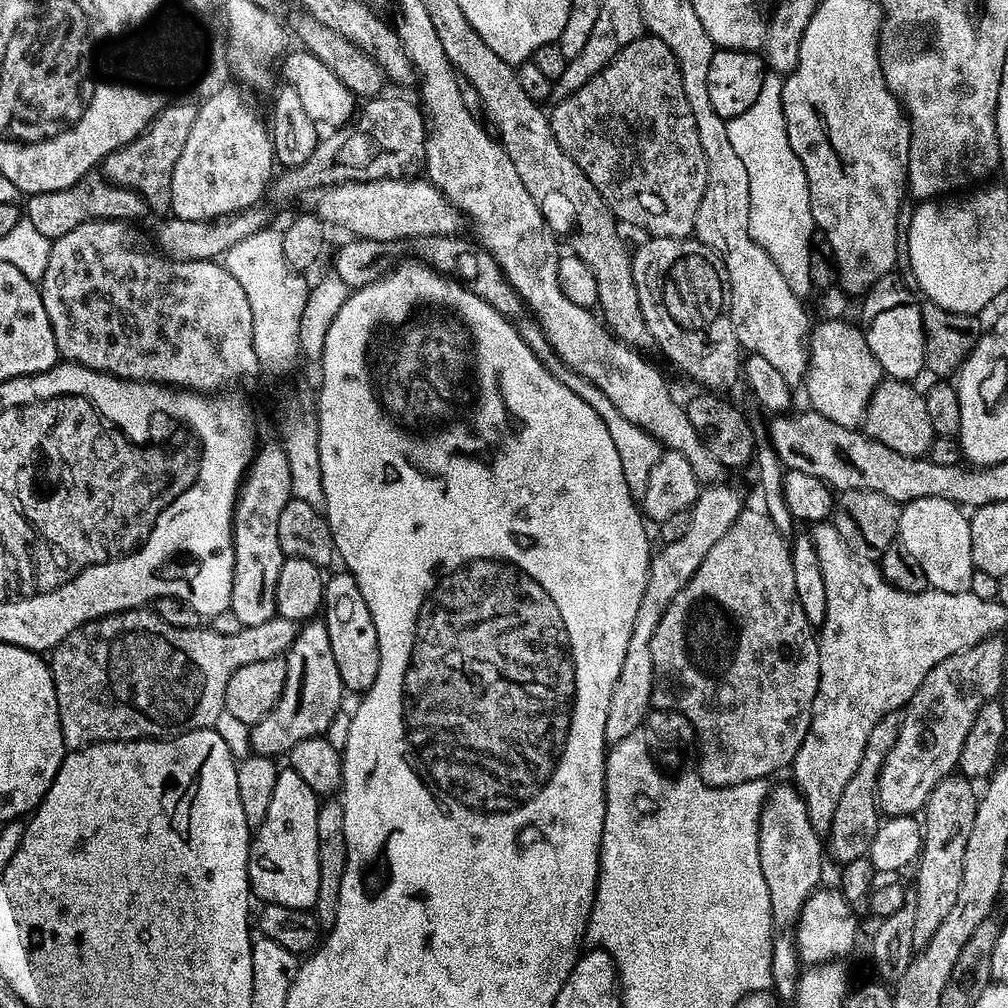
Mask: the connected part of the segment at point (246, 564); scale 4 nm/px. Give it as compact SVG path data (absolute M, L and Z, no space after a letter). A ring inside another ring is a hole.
M279 443L268 444L259 449L252 458L252 464L244 474L244 482L240 485L240 494L236 497L236 511L232 514L232 553L234 554L234 582L232 583L232 611L243 627L258 626L258 622L266 622L276 615L276 591L278 590L278 574L282 571L282 562L286 559L282 546L278 546L278 518L286 506L286 502L292 499L290 490L290 462L286 462L286 454Z

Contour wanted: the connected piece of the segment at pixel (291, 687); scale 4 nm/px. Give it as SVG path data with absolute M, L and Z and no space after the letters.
M313 618L297 631L295 642L286 653L286 686L282 698L256 724L248 729L248 746L255 755L273 758L287 757L288 751L306 738L324 736L336 720L340 699L346 696L338 666L334 663L334 650L330 650L330 634L323 619Z

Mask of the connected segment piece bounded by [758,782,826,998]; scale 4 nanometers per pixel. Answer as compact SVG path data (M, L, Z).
M795 783L780 784L771 789L764 809L760 811L760 829L758 830L758 854L762 862L762 878L766 878L766 890L770 890L770 914L773 929L779 934L772 937L772 988L777 997L795 997L800 981L802 965L793 936L802 906L810 894L821 887L820 875L824 872L826 848L821 833L814 830L806 802L800 797Z

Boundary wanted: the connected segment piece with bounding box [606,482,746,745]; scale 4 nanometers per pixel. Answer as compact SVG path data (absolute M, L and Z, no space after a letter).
M709 483L701 491L700 497L697 498L690 509L690 526L686 530L686 534L682 534L682 538L678 538L678 542L664 544L661 547L661 552L657 556L655 553L651 557L646 590L642 594L642 602L638 602L638 614L634 622L634 630L630 630L630 642L626 642L626 658L622 662L618 682L614 682L614 690L610 694L610 707L606 710L606 741L609 745L622 742L622 738L627 738L630 734L641 731L642 725L647 721L648 713L652 708L652 687L656 681L654 658L650 655L650 642L654 636L654 630L658 626L658 622L662 620L662 614L666 614L666 606L670 606L674 594L682 586L686 586L686 582L690 582L694 570L698 570L698 566L702 566L702 558L706 558L706 554L710 554L714 542L718 542L718 538L722 538L722 534L726 534L726 530L738 518L738 514L745 511L746 504L744 504L743 494L734 485L724 483Z

